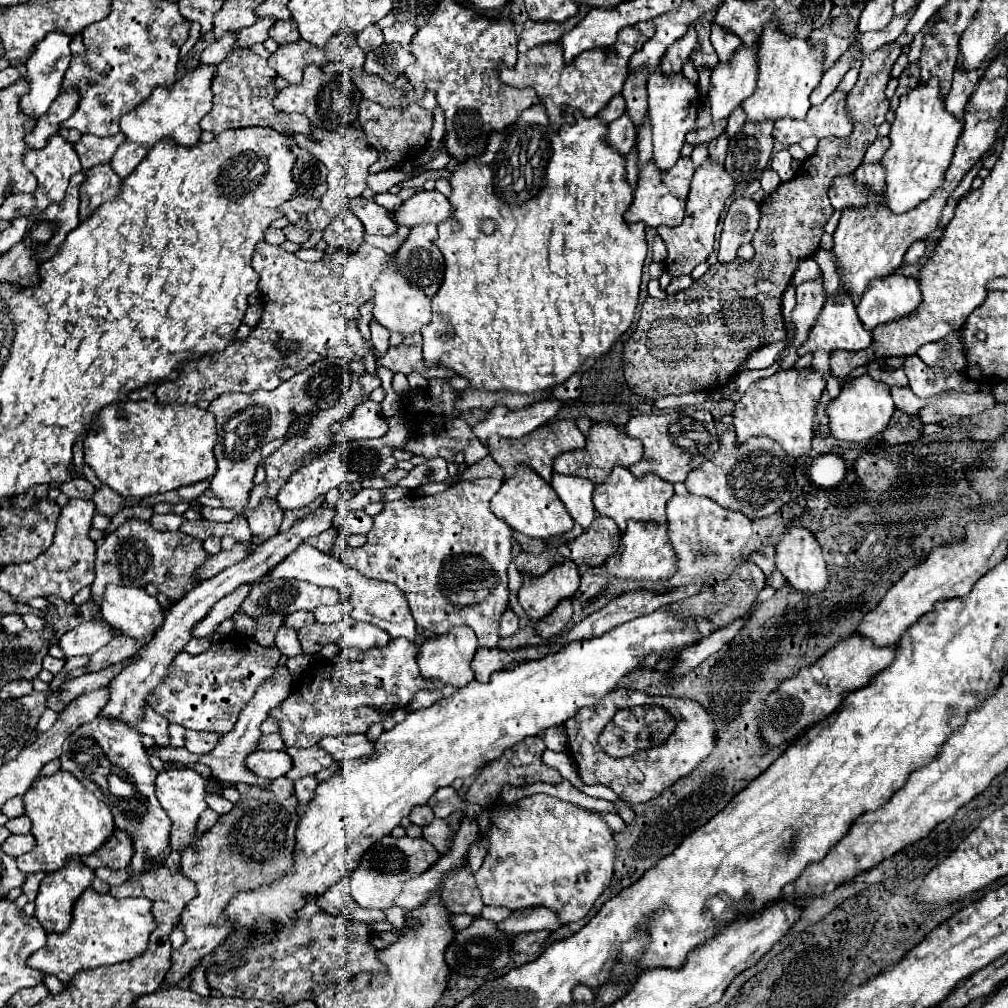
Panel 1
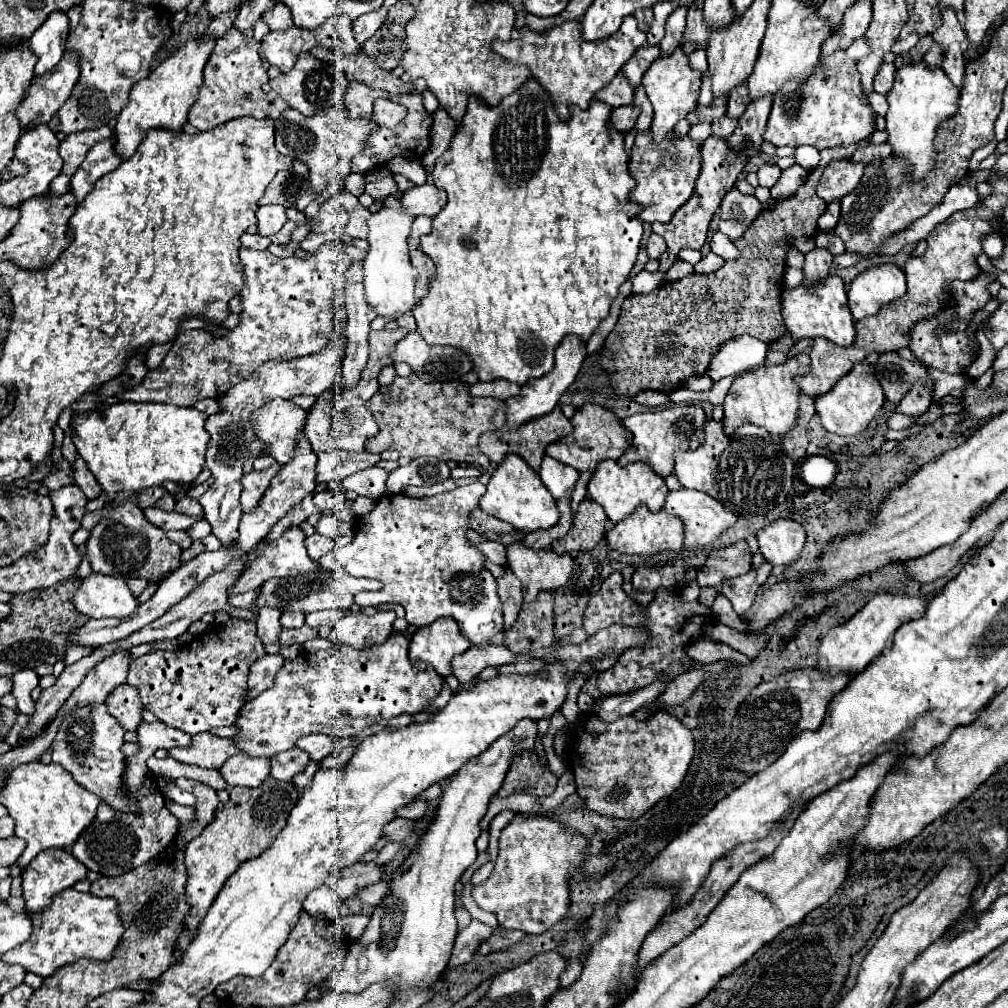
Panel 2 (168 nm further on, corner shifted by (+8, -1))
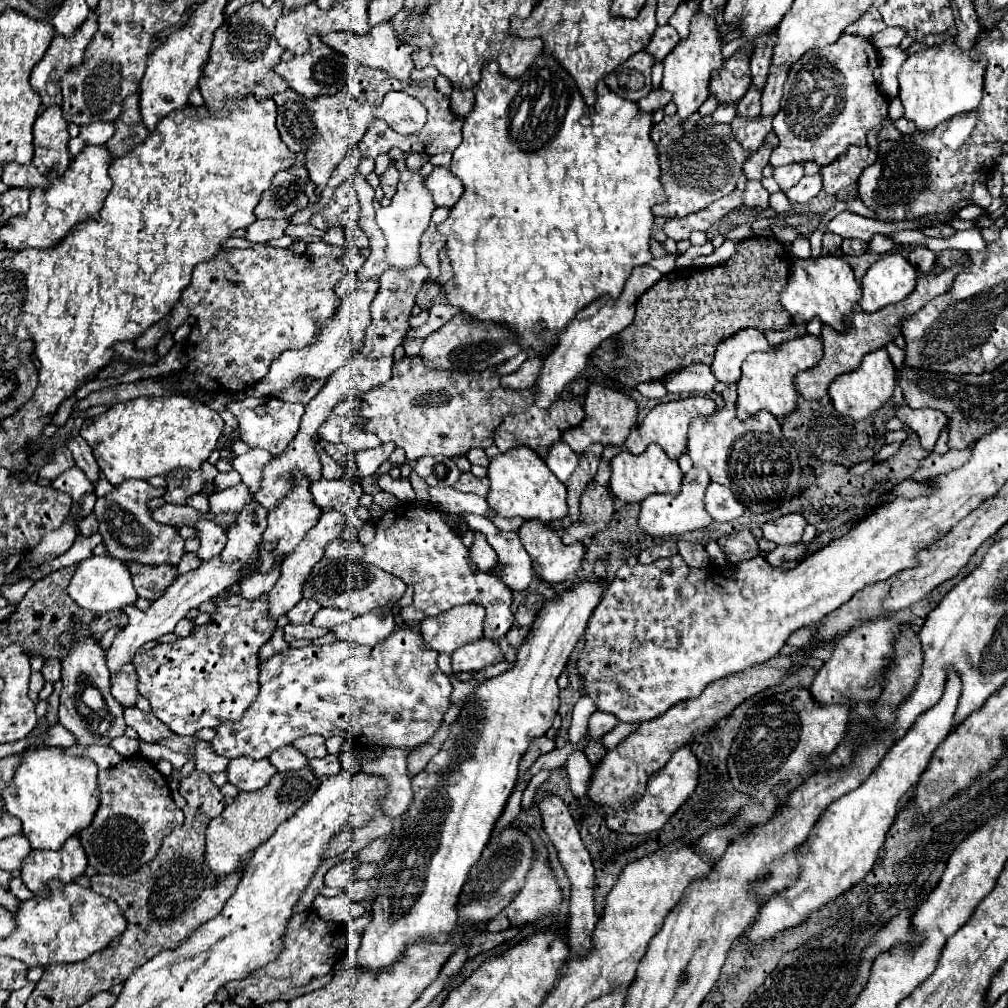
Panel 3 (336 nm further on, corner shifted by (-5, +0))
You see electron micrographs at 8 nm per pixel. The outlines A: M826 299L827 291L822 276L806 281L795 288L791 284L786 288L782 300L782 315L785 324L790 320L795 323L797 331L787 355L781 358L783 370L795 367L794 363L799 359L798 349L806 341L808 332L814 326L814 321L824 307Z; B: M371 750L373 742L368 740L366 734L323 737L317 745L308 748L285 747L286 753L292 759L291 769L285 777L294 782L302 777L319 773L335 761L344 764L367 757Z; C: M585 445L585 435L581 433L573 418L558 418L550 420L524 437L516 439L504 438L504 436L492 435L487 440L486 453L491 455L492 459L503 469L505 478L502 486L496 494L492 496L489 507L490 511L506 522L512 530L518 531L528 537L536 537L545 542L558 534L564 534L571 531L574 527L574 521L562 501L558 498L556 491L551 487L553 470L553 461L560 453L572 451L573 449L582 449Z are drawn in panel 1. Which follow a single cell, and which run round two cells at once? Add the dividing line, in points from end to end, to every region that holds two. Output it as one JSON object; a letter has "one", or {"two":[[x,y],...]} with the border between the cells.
{"A":{"two":[[795,288],[795,305],[791,310],[791,319]]},"B":{"two":[[317,745],[326,751],[335,760]]},"C":{"two":[[505,478],[509,477],[519,464],[528,464],[550,484]]}}

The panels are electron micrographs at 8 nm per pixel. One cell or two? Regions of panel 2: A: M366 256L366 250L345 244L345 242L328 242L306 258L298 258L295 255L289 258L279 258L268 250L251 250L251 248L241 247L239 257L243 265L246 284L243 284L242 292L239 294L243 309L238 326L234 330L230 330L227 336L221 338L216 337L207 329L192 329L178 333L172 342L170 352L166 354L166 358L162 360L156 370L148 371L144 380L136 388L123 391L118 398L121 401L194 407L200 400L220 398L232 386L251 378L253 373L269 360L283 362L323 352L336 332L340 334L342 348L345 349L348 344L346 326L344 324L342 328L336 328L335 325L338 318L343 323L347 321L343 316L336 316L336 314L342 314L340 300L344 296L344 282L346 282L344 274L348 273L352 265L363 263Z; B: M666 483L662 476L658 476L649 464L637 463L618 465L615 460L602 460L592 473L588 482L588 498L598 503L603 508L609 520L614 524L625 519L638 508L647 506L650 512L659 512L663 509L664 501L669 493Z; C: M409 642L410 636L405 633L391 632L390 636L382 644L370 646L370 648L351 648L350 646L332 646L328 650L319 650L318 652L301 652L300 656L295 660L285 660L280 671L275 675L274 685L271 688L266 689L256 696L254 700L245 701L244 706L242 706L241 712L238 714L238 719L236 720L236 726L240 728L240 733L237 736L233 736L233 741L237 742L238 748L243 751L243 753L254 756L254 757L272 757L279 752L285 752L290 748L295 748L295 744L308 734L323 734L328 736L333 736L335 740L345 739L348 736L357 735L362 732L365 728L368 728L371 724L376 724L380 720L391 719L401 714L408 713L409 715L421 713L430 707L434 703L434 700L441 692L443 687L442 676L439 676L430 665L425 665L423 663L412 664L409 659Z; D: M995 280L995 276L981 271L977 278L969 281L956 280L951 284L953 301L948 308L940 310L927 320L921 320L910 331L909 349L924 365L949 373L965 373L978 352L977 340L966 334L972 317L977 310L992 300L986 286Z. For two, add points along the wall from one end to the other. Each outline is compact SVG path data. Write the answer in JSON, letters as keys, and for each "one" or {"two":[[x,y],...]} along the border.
{"A":"one","B":"one","C":"one","D":"one"}

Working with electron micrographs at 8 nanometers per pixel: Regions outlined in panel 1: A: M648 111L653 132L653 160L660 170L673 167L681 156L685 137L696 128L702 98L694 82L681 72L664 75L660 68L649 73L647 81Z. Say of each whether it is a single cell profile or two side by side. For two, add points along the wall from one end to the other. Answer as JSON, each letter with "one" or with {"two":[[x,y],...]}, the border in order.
{"A":"one"}

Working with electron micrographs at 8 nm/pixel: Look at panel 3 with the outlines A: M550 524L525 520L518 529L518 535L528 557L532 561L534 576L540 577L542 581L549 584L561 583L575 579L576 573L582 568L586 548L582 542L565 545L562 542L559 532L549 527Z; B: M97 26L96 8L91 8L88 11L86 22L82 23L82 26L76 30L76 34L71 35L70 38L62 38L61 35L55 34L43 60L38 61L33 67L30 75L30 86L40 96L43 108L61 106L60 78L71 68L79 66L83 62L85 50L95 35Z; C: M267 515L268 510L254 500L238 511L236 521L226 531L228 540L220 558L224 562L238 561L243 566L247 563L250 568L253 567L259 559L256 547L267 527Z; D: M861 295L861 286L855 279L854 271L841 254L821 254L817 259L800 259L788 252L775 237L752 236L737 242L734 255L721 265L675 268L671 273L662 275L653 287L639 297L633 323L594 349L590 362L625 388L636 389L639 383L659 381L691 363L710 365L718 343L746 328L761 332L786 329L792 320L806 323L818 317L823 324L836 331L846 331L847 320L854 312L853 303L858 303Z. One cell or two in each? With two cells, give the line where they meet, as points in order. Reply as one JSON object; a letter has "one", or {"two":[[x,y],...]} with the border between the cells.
{"A":"one","B":"one","C":"one","D":{"two":[[791,253],[786,284],[778,293],[778,297],[792,319]]}}

